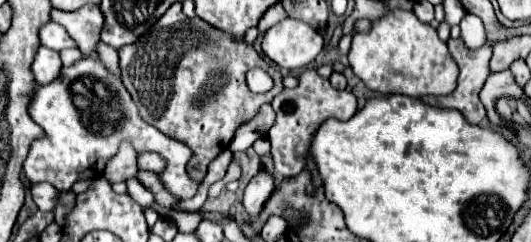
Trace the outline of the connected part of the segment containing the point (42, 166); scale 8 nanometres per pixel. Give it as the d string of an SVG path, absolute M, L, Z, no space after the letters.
M84 57L76 65L64 67L56 81L52 81L50 85L40 85L36 89L36 95L34 95L32 103L30 103L30 117L44 129L46 137L38 139L36 143L32 143L28 159L24 161L24 173L26 173L28 183L34 185L34 183L48 181L58 191L68 191L80 179L96 179L96 177L100 177L104 173L106 163L118 153L120 143L124 139L128 139L134 145L138 155L146 153L146 151L152 151L152 153L158 153L166 161L166 167L164 167L164 171L158 173L158 177L162 181L162 185L174 197L178 197L178 199L192 199L192 195L196 195L198 183L188 179L186 156L190 156L190 153L193 152L180 141L160 133L154 125L148 125L146 121L142 121L140 115L138 115L136 103L132 101L130 93L122 85L122 79L112 75L112 87L110 87L110 75L112 73L102 65L102 61L98 57Z

